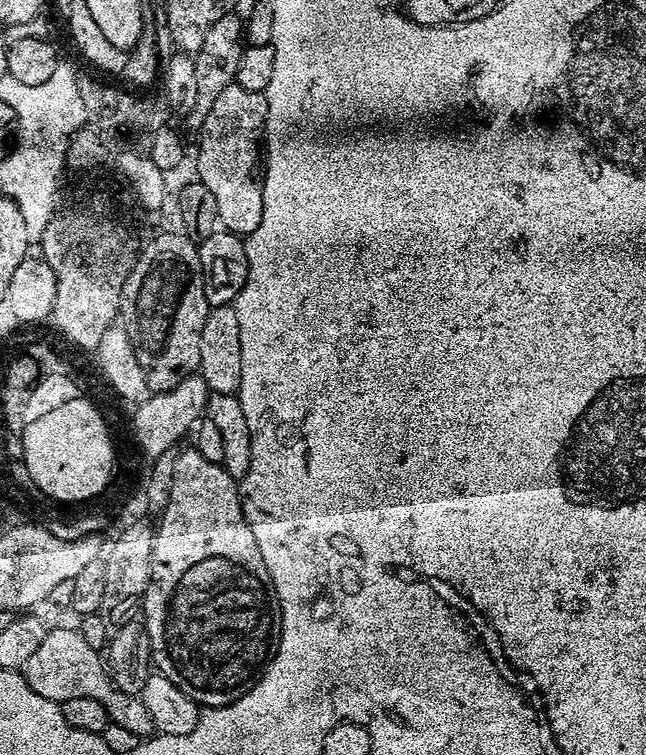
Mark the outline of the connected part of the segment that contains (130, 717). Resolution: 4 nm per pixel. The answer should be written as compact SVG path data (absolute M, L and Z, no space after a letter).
M75 627L55 628L46 634L42 646L30 657L30 662L22 670L22 675L28 681L28 685L42 698L50 698L57 702L63 702L70 698L98 698L102 706L106 706L108 719L113 724L138 734L141 738L153 735L150 710L141 702L139 695L128 696L116 687L106 667L105 661L100 661L101 653L82 638L82 634Z

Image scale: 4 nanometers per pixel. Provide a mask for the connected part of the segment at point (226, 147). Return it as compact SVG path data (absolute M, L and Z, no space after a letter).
M233 82L214 98L214 106L210 106L210 114L206 114L206 122L200 132L199 146L203 153L198 155L202 182L210 194L214 194L214 209L223 227L229 232L246 238L254 230L258 230L258 222L262 222L262 206L264 205L264 181L262 179L262 145L266 140L268 123L268 99L262 92L242 90L242 86Z

